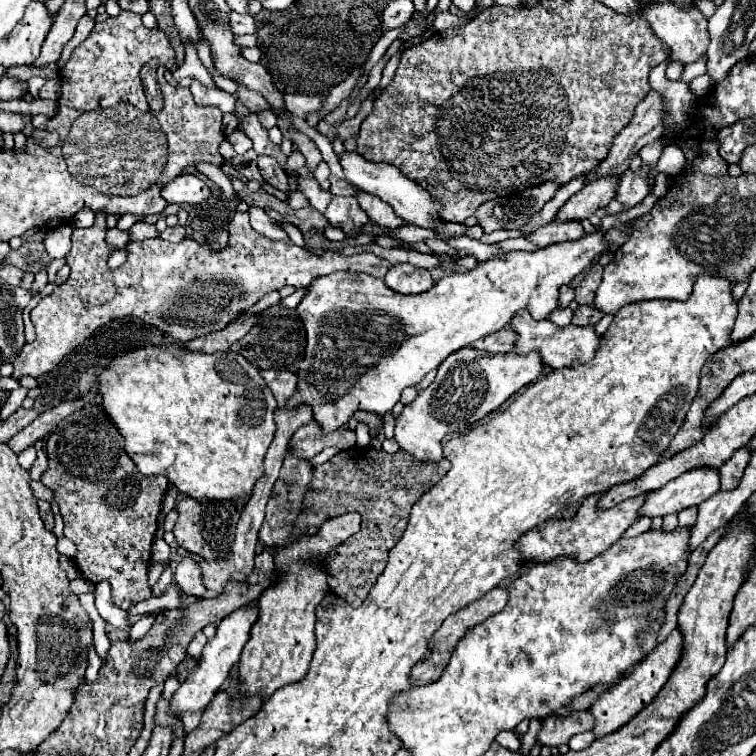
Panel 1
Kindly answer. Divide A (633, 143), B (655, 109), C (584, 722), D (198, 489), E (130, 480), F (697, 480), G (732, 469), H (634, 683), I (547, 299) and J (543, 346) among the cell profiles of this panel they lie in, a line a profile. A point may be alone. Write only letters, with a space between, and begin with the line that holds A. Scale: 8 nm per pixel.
A B
C
D
E
F
G
H
I
J

